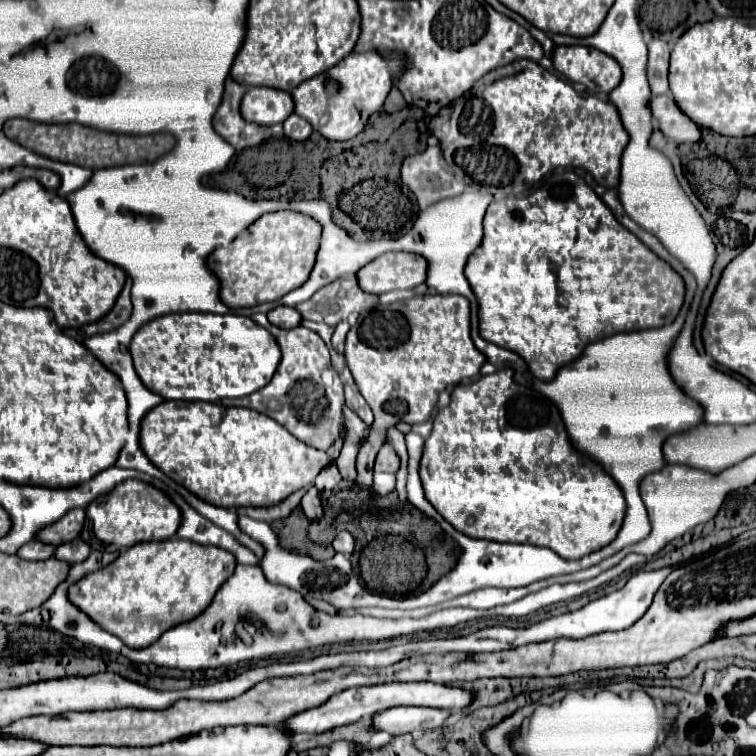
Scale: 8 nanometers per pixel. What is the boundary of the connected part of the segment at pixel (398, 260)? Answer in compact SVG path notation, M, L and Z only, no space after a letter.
M383 253L365 265L357 279L367 293L387 293L391 289L415 289L425 283L429 263L415 253Z

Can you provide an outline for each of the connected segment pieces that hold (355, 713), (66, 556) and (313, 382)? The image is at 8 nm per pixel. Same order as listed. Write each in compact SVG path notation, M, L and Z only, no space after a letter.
M421 681L421 683L389 683L389 685L371 685L371 687L353 687L345 689L337 695L333 695L325 705L309 709L305 713L299 713L293 717L293 721L287 721L285 727L291 733L323 733L339 725L349 725L355 723L363 717L375 717L383 713L385 709L399 707L399 705L423 705L423 707L439 707L439 709L463 709L469 707L473 701L473 693L467 689L459 687L449 687L449 685L439 685L431 681Z
M73 539L65 545L59 545L55 557L63 559L63 561L69 561L69 563L81 563L89 557L89 553L91 553L91 549L83 539Z
M263 313L253 315L253 319L259 325L267 327L269 333L279 343L283 353L281 363L269 385L247 397L229 399L229 403L265 413L267 417L273 417L279 425L283 425L289 433L297 435L299 441L307 441L307 445L327 451L333 445L333 441L343 433L345 397L343 397L343 383L331 365L329 351L323 339L303 325L295 329L279 329L271 325L267 321L267 315Z

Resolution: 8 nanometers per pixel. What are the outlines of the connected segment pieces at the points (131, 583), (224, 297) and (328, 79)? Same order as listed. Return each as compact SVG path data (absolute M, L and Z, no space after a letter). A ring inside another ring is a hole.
M187 539L137 543L111 565L69 587L69 601L127 647L143 649L171 627L203 613L235 567L235 555L215 545L199 545Z
M275 211L259 217L231 245L215 249L207 265L221 281L221 301L227 307L253 307L277 301L301 287L313 271L321 243L321 225L297 211Z
M365 51L351 53L329 71L311 77L291 91L295 101L295 113L311 123L327 141L349 141L363 133L369 125L369 117L383 109L383 103L395 87L397 79L407 69L407 57L395 51Z

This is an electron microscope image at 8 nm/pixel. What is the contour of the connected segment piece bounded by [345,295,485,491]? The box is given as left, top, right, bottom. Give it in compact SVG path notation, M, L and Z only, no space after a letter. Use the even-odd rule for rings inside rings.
M417 295L389 305L379 305L349 329L345 343L347 367L375 415L375 421L369 427L369 433L357 455L357 485L363 491L373 489L373 461L377 455L377 447L383 445L385 431L399 421L405 421L409 425L429 421L441 391L445 391L449 385L457 385L464 379L479 375L479 369L485 363L485 355L471 341L469 317L471 307L463 295Z

